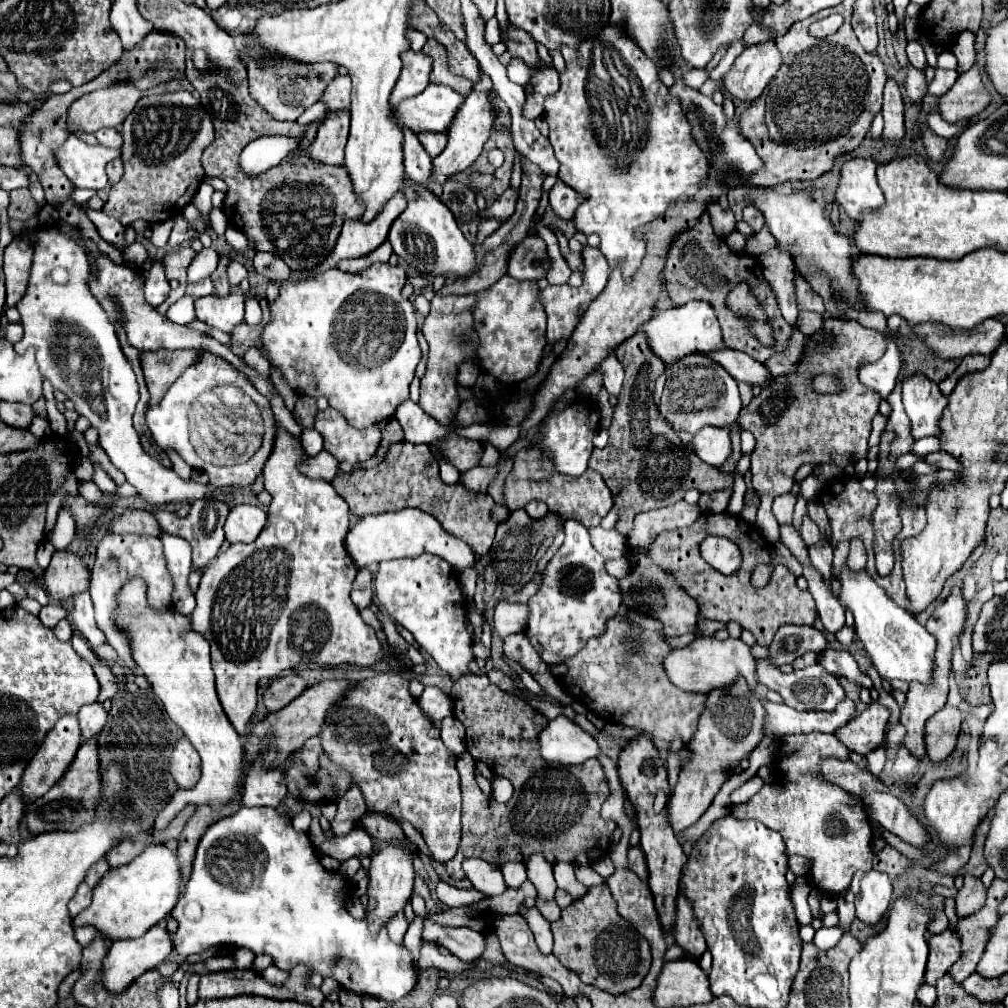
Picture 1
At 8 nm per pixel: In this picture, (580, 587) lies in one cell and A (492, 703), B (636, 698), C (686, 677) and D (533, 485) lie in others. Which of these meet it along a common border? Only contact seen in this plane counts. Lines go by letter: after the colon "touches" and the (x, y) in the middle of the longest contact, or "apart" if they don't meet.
A: apart
B: touches (593, 636)
C: apart
D: touches (578, 522)

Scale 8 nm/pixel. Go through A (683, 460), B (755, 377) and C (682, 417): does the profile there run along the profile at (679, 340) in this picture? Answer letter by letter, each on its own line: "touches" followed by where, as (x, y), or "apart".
A: touches (651, 348)
B: touches (716, 349)
C: touches (686, 355)

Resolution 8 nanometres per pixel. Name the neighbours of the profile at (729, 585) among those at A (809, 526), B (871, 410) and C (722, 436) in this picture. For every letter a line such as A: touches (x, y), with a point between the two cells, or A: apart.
A: apart
B: touches (761, 535)
C: apart

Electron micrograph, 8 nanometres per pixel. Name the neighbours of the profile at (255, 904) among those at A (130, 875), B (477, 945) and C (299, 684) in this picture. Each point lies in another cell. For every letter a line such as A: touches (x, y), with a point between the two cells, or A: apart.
A: touches (178, 899)
B: touches (451, 952)
C: apart

